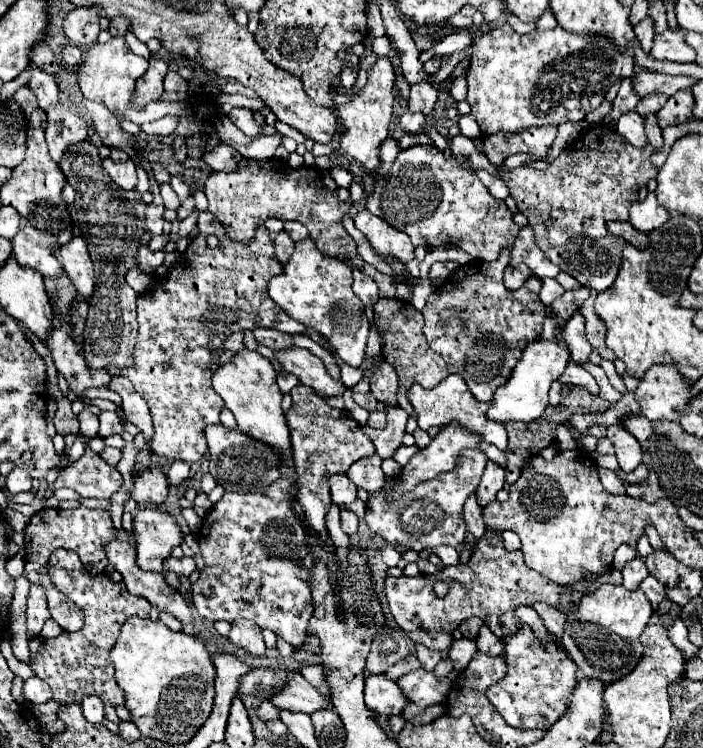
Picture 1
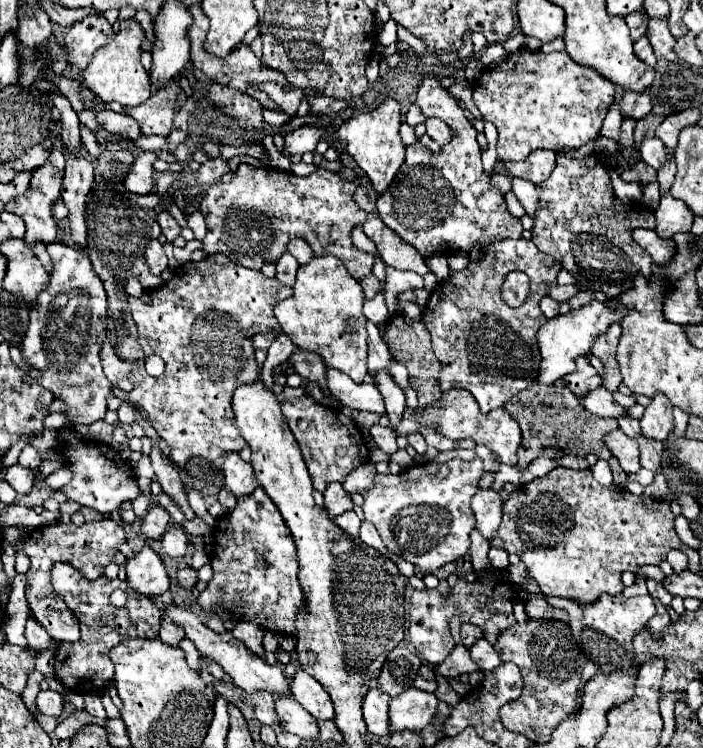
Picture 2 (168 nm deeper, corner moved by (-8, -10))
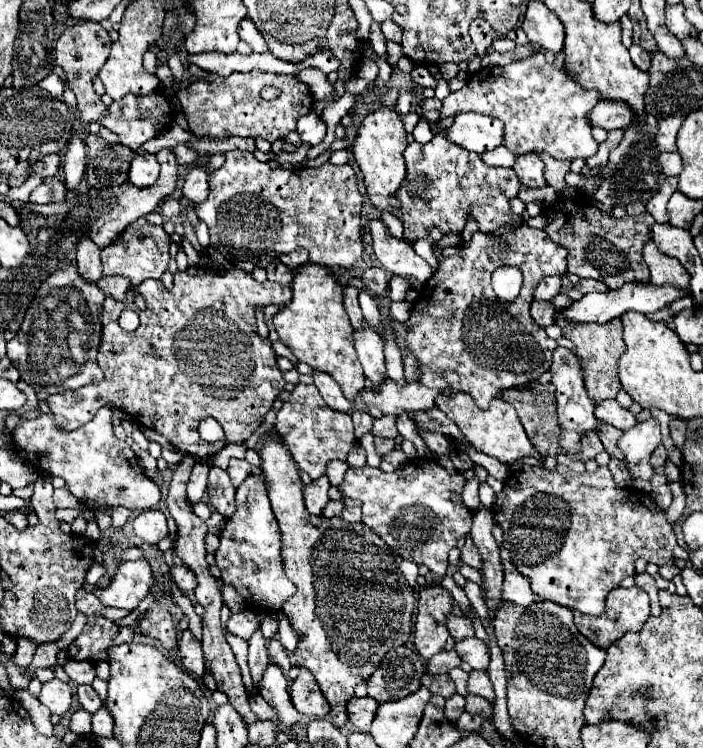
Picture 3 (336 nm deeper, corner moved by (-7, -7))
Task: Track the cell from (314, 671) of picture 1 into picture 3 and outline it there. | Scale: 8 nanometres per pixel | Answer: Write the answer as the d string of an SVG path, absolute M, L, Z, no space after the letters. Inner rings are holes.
M299 668L299 676L293 680L289 692L293 706L301 714L309 714L313 718L329 718L327 698L307 668Z

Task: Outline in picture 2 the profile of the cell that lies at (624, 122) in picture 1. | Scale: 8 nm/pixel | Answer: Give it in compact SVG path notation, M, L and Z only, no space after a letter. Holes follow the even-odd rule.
M644 137L642 147L640 147L640 155L646 165L650 165L652 169L658 171L668 161L668 153L670 151L664 147L664 143L660 143L658 137Z

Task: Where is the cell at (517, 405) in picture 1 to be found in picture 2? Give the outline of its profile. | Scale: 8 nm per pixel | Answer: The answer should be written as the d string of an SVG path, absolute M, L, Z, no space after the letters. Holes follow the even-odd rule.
M592 301L580 309L572 309L568 315L558 315L554 319L548 319L544 327L538 331L538 343L542 353L540 363L540 375L536 379L538 385L554 385L556 379L564 377L566 373L574 371L574 359L580 355L586 355L592 347L592 341L604 333L612 323L620 323L624 315L624 309L610 309L608 301Z

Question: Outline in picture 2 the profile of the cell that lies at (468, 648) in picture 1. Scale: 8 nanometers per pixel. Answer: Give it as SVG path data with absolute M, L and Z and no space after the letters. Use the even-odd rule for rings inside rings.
M456 645L454 651L434 667L434 671L442 677L458 677L458 675L468 675L472 671L478 671L478 667L472 663L468 649L464 645Z

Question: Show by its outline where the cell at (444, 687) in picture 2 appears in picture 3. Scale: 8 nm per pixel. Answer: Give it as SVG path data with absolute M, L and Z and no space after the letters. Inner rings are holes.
M453 694L453 696L447 698L447 702L445 702L445 716L447 716L449 722L455 722L461 716L463 710L465 710L465 698L463 696Z

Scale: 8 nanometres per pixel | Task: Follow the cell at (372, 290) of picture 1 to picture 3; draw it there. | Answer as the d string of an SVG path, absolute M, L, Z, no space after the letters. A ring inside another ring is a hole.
M367 268L367 270L363 272L363 286L365 286L371 294L385 296L385 294L387 294L387 286L389 286L389 280L387 280L385 270L381 270L381 268Z

